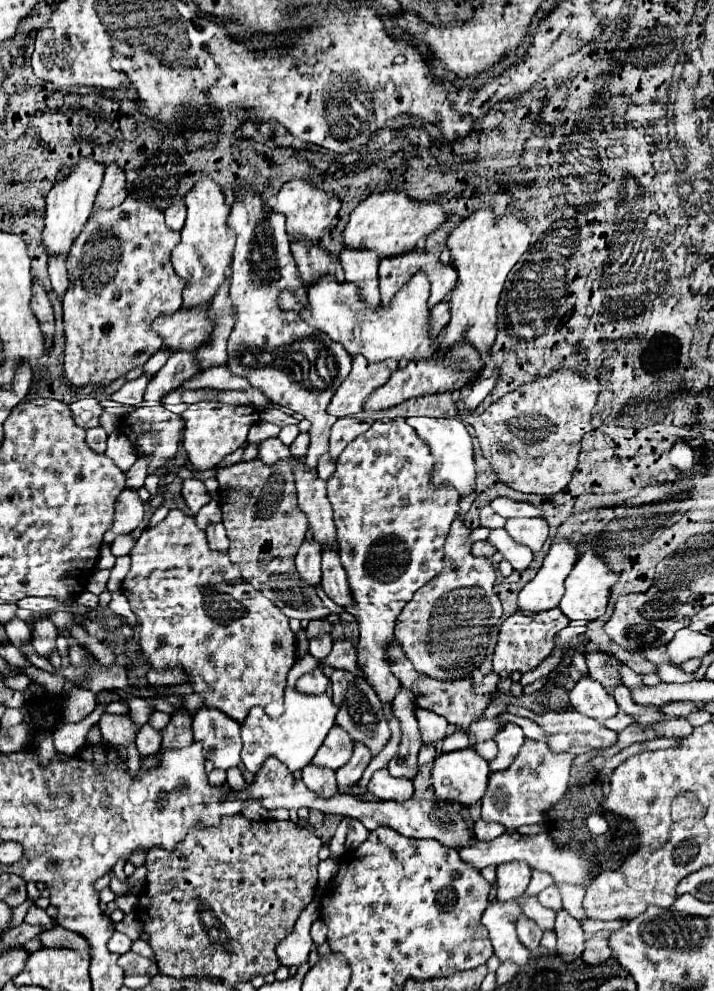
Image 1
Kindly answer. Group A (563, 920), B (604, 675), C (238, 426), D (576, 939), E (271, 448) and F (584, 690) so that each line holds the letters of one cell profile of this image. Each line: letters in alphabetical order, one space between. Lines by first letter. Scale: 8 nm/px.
A D
B
C
E
F

